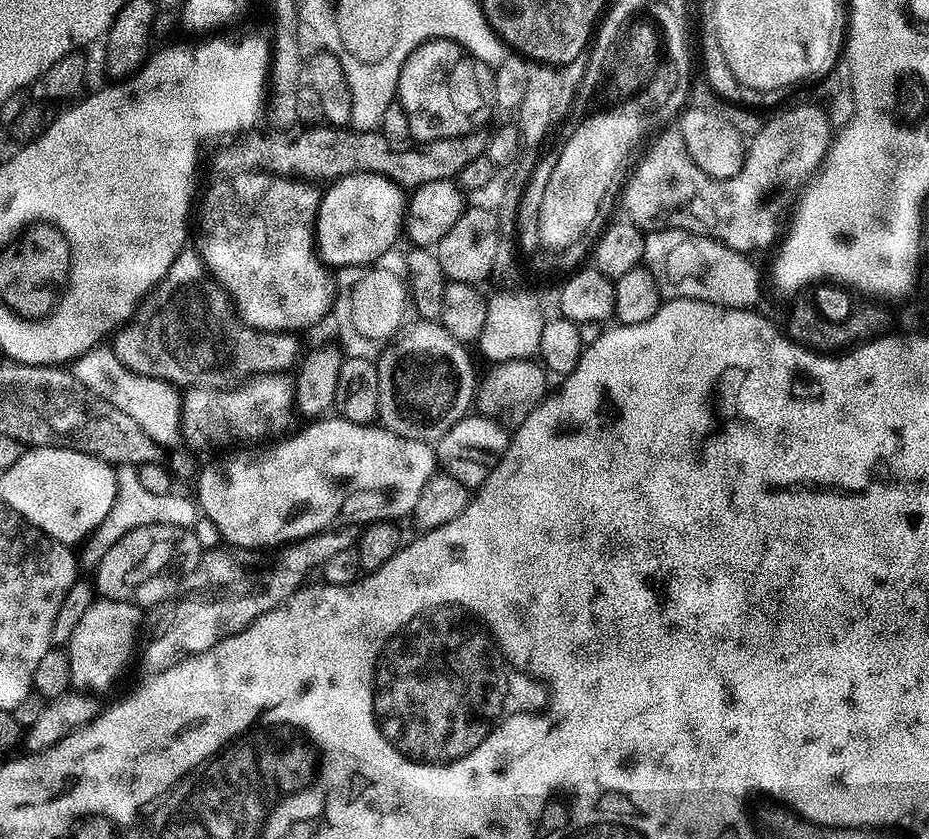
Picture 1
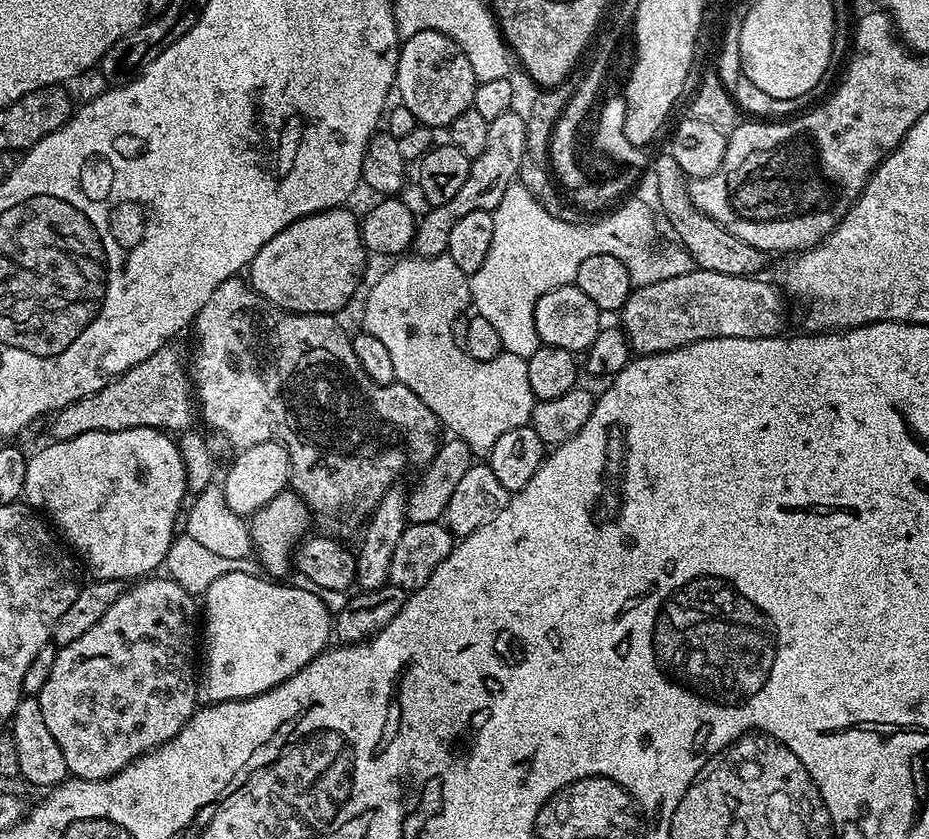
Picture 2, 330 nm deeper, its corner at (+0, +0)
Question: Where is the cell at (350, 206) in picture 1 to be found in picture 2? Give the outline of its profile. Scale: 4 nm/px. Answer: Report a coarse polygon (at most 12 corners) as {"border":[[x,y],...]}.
{"border":[[341,206],[274,234],[252,289],[285,312],[339,311],[360,284]]}

